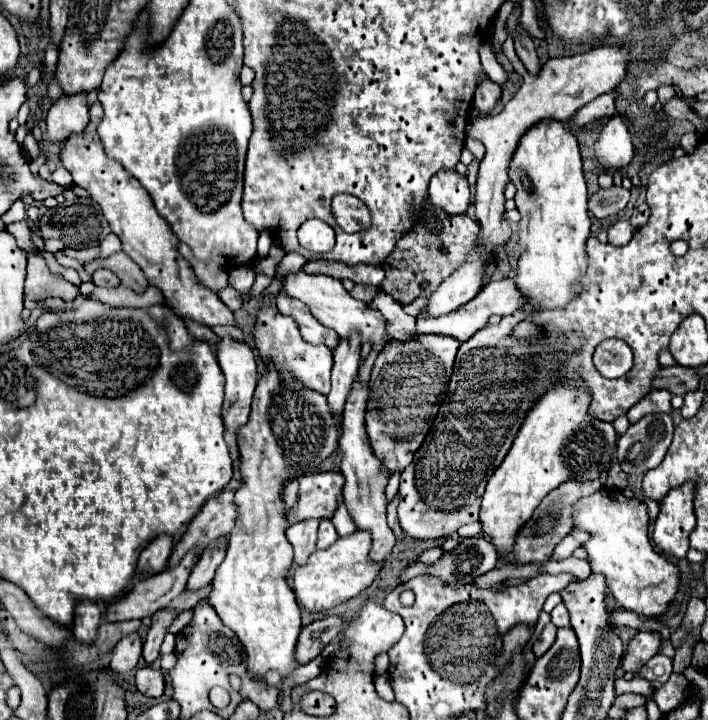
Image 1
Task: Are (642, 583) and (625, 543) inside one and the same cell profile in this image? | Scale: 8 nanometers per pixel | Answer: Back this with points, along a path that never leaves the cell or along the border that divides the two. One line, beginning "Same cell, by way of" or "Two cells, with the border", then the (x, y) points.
Same cell, by way of (644, 582)

